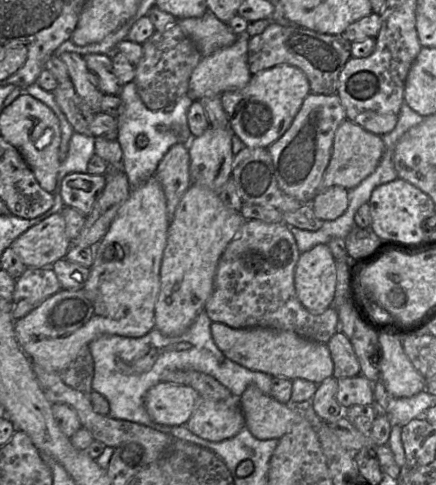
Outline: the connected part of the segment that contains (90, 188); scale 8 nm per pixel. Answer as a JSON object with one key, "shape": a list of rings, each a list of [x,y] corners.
{"shape":[[[71,173],[64,177],[61,197],[64,206],[77,209],[87,216],[106,183],[105,175]]]}

